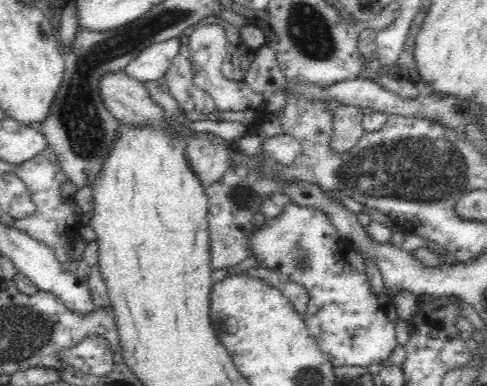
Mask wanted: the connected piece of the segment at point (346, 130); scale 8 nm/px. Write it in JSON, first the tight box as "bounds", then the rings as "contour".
{"bounds":[329,104,364,153],"contour":[[[340,104],[333,111],[333,132],[331,132],[331,142],[329,142],[333,153],[349,152],[363,136],[361,118],[364,115],[361,109],[355,105]]]}

